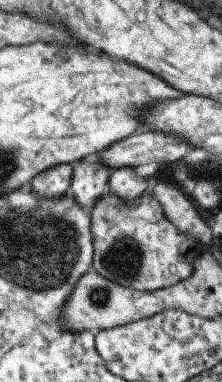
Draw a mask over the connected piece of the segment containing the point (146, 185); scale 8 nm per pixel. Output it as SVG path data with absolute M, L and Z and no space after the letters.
M120 167L120 169L113 170L109 189L112 191L112 195L116 195L124 201L132 201L132 199L142 197L151 189L152 184L149 178L136 175L135 168Z

